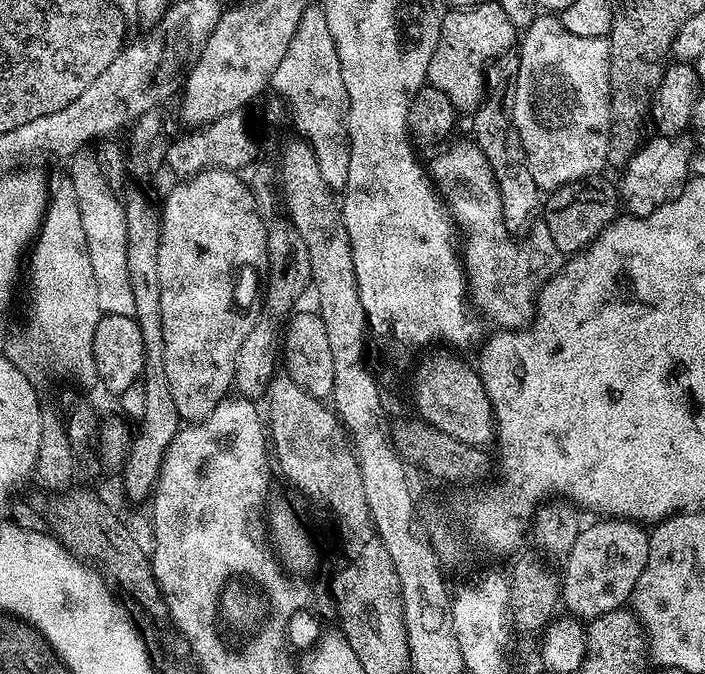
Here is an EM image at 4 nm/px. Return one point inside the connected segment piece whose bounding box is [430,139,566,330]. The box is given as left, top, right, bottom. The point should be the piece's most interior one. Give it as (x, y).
(503, 276)

